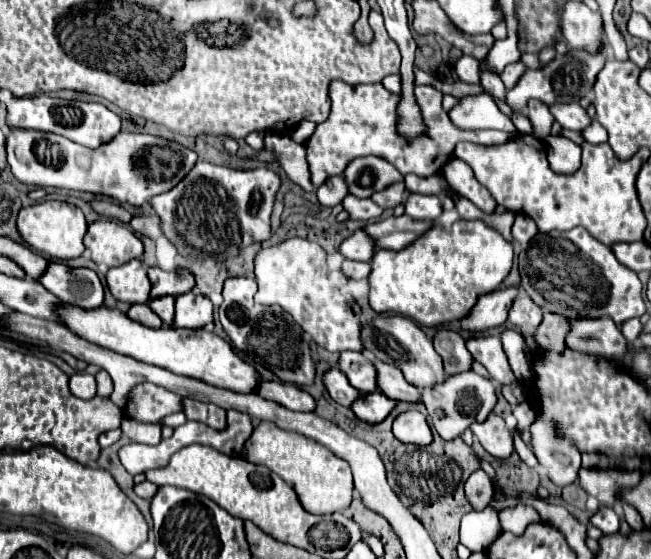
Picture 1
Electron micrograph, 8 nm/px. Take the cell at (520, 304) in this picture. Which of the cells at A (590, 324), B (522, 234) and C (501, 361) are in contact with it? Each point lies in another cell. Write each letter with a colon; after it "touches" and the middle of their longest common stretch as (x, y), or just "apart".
A: apart
B: apart
C: apart

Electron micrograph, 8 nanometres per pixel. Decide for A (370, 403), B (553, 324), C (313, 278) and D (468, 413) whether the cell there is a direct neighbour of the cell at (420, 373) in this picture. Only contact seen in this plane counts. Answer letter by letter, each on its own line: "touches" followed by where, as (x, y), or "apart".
A: apart
B: apart
C: touches (362, 338)
D: touches (435, 385)

